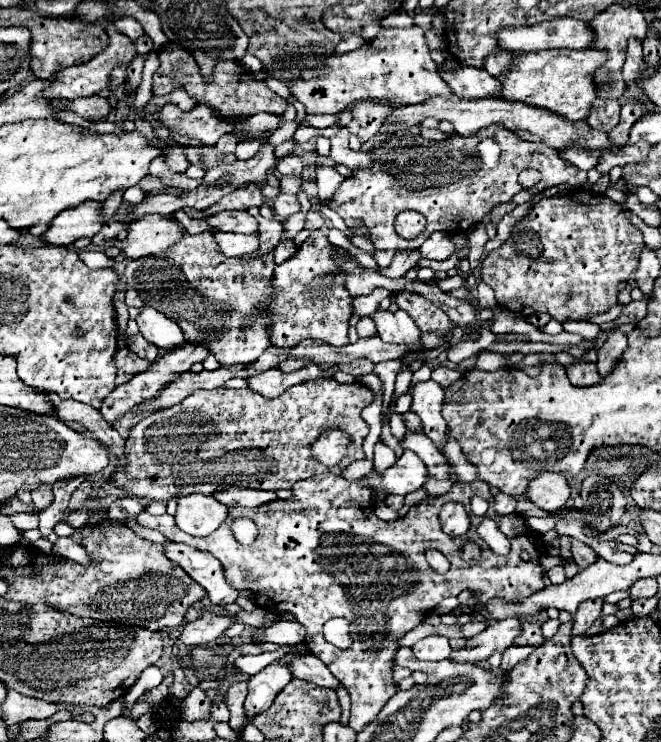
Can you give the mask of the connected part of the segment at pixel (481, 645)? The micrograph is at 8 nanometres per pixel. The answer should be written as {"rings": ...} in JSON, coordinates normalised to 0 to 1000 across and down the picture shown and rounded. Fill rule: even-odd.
{"rings":[[[766,832],[759,837],[747,837],[738,842],[729,853],[705,864],[702,875],[684,877],[681,888],[684,891],[732,891],[738,888],[747,877],[762,877],[778,867],[778,861],[787,856],[790,840],[784,832]]]}

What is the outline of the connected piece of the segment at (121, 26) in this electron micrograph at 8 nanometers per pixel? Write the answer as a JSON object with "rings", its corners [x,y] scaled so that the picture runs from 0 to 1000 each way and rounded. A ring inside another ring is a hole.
{"rings":[[[185,23],[185,26],[169,26],[169,34],[188,44],[191,50],[200,50],[200,53],[209,53],[212,47],[218,47],[215,42],[215,34],[203,26],[203,23]]]}

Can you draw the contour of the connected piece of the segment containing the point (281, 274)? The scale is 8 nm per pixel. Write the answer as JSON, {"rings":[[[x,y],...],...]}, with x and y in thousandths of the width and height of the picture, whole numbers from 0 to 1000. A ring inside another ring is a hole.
{"rings":[[[472,311],[451,338],[418,357],[415,392],[418,400],[408,411],[411,419],[411,465],[448,468],[460,457],[478,457],[496,465],[526,462],[526,433],[536,416],[536,400],[523,389],[523,365],[511,352],[539,352],[539,346],[496,325],[487,311]]]}

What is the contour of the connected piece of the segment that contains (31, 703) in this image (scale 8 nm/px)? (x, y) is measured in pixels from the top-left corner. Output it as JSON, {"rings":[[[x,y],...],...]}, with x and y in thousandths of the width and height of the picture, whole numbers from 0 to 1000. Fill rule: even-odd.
{"rings":[[[12,929],[12,939],[6,945],[6,972],[12,972],[12,977],[24,977],[39,969],[73,969],[91,953],[91,947],[70,947]]]}

